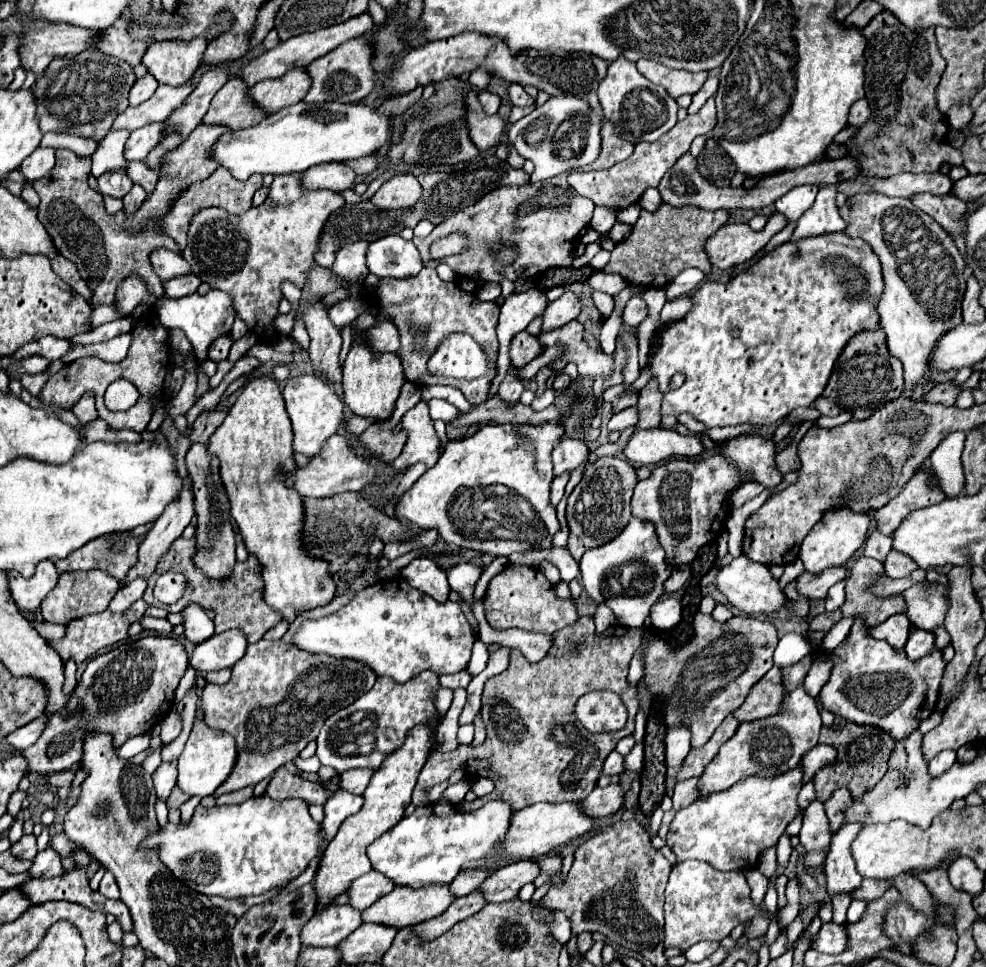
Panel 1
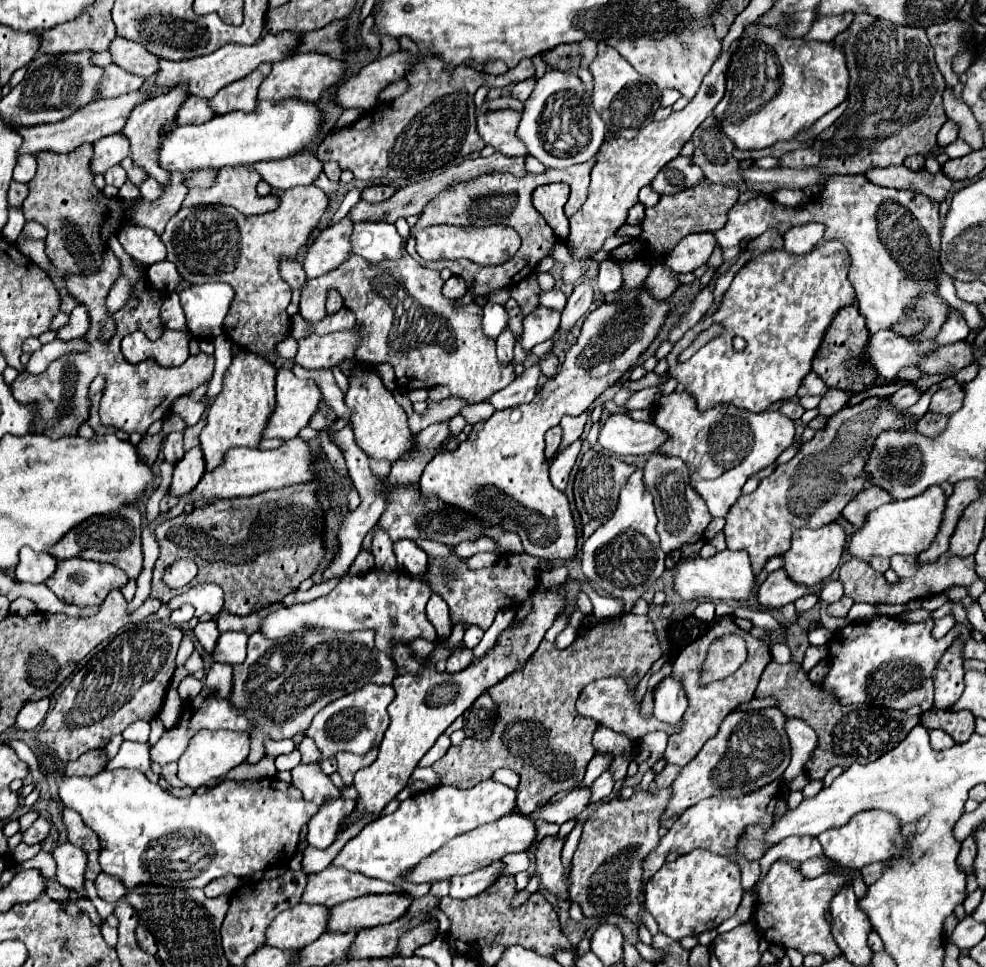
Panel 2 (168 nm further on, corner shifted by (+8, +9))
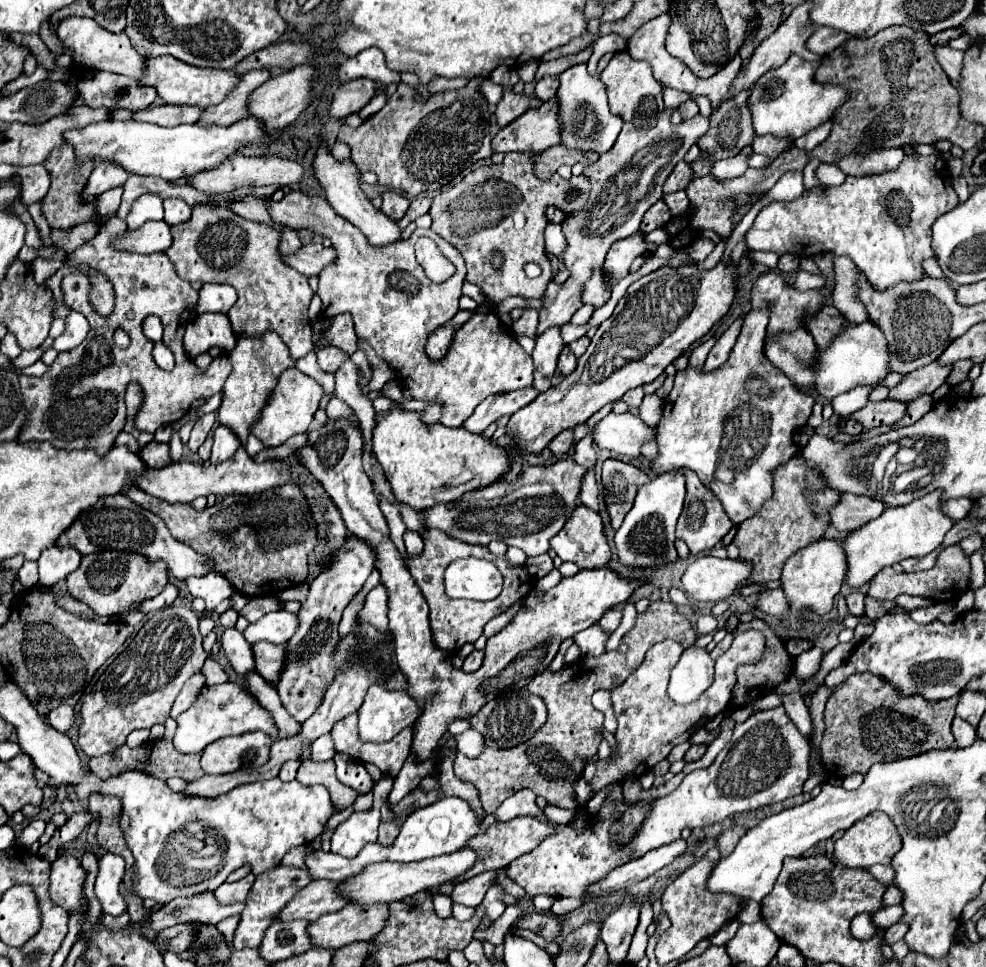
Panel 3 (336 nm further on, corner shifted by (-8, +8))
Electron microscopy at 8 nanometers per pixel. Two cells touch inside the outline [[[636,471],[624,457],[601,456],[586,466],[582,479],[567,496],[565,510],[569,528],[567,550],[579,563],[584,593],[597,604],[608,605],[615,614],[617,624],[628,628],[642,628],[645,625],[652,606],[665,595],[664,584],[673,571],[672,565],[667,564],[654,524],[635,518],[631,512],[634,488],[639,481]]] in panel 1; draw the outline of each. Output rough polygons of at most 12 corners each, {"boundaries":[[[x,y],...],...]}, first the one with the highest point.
{"boundaries":[[[624,457],[588,464],[567,496],[567,550],[620,535],[639,481]],[[631,516],[579,562],[584,593],[642,628],[672,574],[654,524]]]}

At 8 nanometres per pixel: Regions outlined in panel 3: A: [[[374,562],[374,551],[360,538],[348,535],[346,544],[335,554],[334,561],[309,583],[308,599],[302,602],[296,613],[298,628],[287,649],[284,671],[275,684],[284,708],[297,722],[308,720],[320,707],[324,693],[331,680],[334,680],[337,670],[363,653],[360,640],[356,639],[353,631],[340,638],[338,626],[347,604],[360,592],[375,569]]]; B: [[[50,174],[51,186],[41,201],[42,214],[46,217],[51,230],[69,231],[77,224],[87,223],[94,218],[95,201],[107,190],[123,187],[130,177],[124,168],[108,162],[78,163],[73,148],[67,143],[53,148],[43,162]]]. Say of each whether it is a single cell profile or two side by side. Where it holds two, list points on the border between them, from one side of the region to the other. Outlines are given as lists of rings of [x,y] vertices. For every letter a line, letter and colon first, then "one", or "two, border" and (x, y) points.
A: one
B: two, border (95, 163), (81, 192), (83, 200), (87, 202), (94, 201)

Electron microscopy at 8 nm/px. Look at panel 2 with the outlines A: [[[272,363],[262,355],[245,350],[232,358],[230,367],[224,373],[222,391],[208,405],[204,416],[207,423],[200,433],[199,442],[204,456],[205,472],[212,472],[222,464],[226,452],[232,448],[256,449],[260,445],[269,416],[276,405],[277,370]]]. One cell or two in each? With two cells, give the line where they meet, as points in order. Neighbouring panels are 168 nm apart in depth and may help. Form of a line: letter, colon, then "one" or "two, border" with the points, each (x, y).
A: one

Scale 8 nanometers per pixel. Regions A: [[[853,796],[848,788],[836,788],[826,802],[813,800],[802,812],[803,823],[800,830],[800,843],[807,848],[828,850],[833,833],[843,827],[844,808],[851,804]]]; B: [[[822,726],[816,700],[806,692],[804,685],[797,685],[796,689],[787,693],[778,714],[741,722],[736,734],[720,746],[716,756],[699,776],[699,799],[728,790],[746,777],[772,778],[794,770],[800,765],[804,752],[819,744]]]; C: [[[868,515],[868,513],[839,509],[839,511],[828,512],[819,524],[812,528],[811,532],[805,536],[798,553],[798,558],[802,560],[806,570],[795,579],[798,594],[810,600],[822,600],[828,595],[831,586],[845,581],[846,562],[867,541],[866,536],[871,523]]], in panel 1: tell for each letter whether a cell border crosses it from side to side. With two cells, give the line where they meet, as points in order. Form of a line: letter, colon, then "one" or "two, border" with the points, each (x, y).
A: two, border (823, 802), (824, 813), (832, 833)
B: one
C: two, border (844, 566), (830, 567), (819, 574), (805, 571)

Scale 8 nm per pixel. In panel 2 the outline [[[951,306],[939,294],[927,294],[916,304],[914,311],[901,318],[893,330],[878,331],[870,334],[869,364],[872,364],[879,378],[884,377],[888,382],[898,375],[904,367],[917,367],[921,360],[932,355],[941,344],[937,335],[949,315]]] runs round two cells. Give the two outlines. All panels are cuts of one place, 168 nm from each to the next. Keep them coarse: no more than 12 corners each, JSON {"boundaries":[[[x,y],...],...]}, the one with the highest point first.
{"boundaries":[[[927,294],[901,318],[894,333],[933,339],[951,306]],[[893,330],[870,334],[869,364],[888,382],[941,344]]]}

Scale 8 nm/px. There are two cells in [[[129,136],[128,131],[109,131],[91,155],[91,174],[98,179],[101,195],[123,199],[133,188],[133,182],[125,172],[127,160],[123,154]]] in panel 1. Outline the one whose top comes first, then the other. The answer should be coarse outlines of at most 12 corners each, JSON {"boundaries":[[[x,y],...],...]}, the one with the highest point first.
{"boundaries":[[[109,131],[91,155],[91,174],[127,169],[128,131]],[[107,170],[97,179],[99,193],[123,199],[133,188],[125,170]]]}

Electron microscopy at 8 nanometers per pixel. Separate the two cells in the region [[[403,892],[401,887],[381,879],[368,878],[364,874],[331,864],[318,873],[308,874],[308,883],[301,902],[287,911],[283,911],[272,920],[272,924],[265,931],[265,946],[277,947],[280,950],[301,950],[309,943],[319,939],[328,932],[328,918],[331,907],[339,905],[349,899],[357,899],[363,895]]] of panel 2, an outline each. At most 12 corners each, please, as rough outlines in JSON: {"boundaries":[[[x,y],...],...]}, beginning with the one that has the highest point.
{"boundaries":[[[331,864],[308,874],[301,902],[331,908],[403,890]],[[300,902],[272,920],[265,946],[301,950],[328,932],[331,908]]]}

